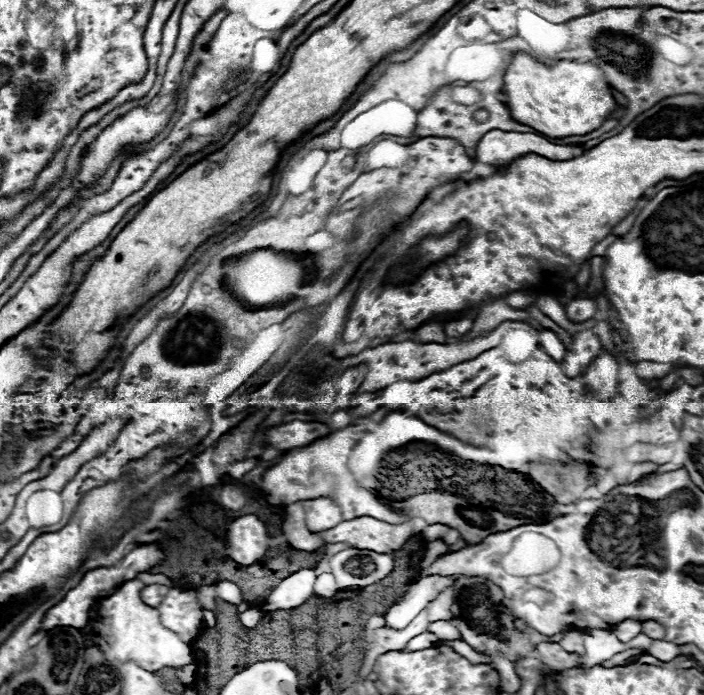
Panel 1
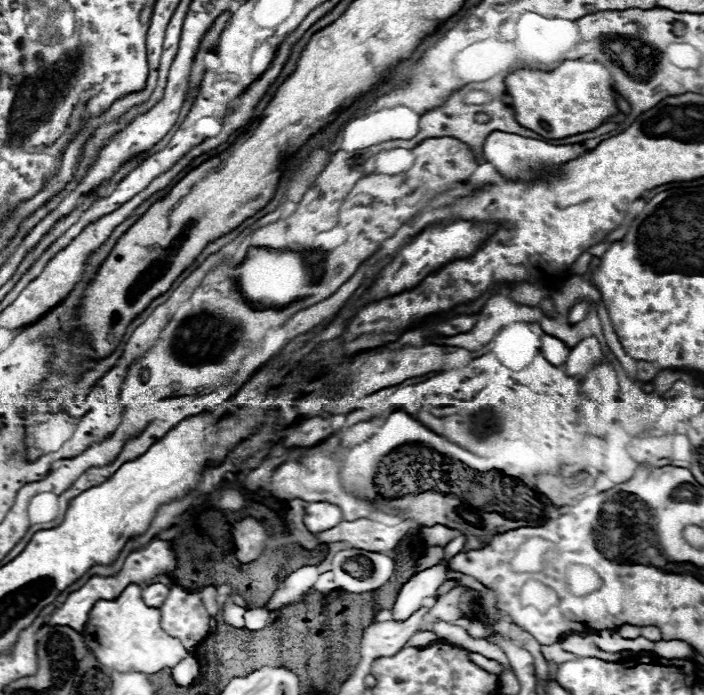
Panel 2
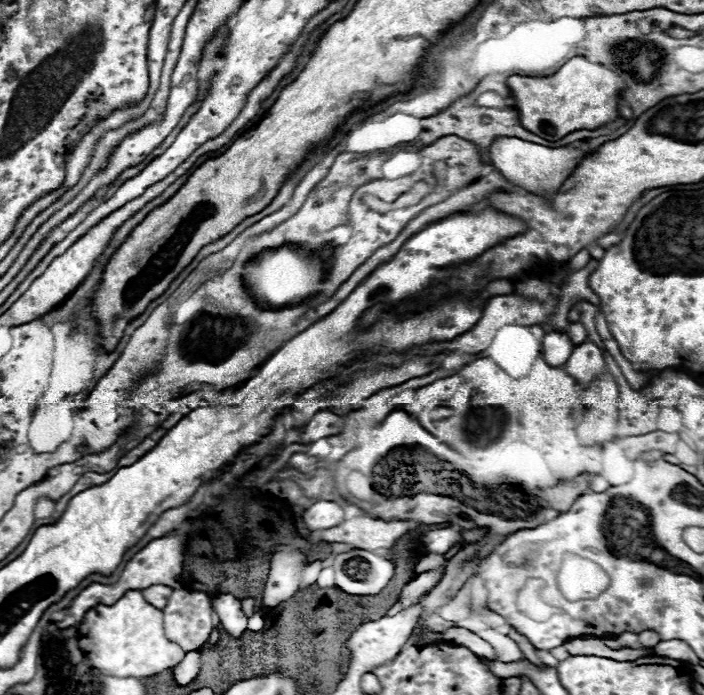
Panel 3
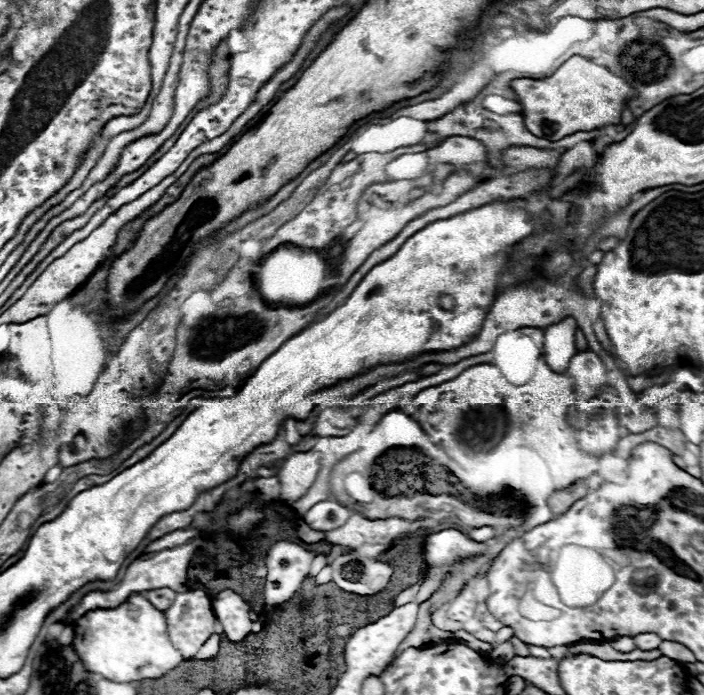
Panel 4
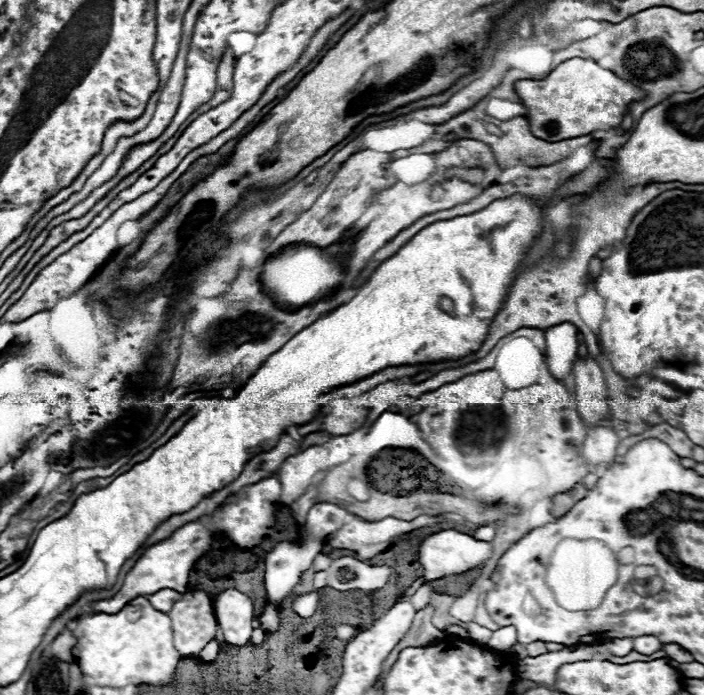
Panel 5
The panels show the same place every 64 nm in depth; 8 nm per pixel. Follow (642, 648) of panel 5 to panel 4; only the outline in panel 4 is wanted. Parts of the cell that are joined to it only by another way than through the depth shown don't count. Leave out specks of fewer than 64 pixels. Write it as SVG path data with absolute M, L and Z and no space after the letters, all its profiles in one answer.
M640 634L634 640L636 640L636 648L640 648L640 650L654 650L662 642L656 634Z

